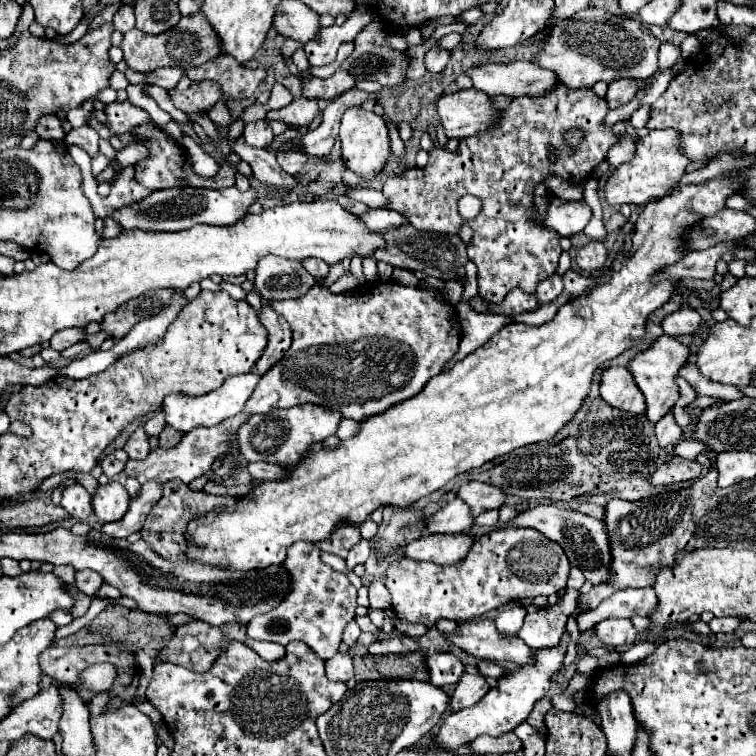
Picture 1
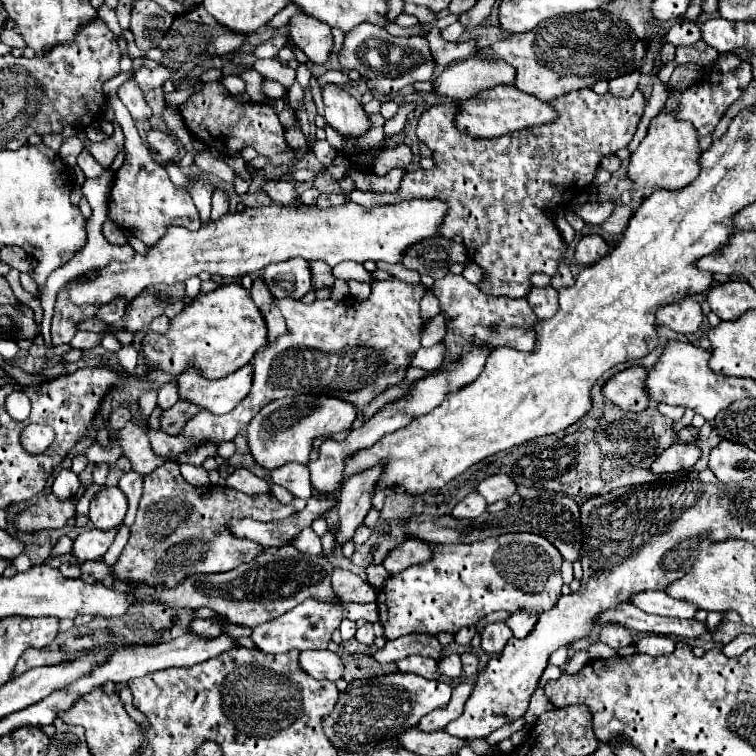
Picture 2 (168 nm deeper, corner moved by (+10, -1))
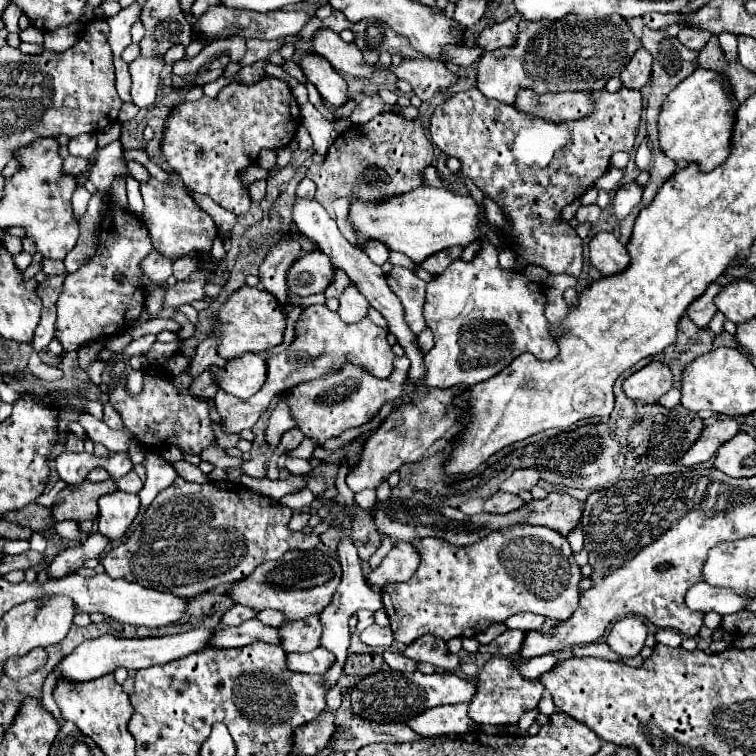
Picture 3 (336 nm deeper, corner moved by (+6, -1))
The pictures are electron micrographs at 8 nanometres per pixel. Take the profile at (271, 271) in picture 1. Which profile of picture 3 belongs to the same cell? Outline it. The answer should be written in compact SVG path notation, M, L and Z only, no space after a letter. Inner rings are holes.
M319 251L307 253L297 259L287 271L287 289L299 297L309 297L315 293L323 293L325 287L333 279L333 265L327 255Z

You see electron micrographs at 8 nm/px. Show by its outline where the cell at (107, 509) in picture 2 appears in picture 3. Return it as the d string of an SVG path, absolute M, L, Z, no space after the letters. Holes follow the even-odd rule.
M115 491L99 499L99 533L109 539L121 539L135 515L139 513L139 497L135 493Z

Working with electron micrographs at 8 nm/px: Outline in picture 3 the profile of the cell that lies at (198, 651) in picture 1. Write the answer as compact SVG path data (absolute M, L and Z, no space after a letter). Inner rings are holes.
M233 605L227 613L223 613L221 617L221 625L241 625L247 619L253 619L257 613L253 613L253 609L245 607L245 605Z

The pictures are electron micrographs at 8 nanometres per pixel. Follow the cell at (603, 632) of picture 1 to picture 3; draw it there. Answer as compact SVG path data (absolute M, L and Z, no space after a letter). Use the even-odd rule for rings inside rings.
M625 617L617 621L607 637L607 645L621 657L635 657L643 649L647 625L641 617Z

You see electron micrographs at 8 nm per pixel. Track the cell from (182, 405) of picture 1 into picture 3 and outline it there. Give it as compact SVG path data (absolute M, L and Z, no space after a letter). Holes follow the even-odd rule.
M245 355L245 359L233 359L227 367L213 373L217 387L237 399L249 399L265 383L265 359L261 355Z

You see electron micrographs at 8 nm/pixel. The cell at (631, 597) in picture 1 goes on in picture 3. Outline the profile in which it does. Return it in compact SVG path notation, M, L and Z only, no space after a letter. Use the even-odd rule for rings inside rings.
M695 583L687 593L685 593L685 605L691 611L707 613L715 611L719 615L729 615L741 611L751 597L747 595L733 595L731 591L717 591L717 587L709 587L707 583Z

